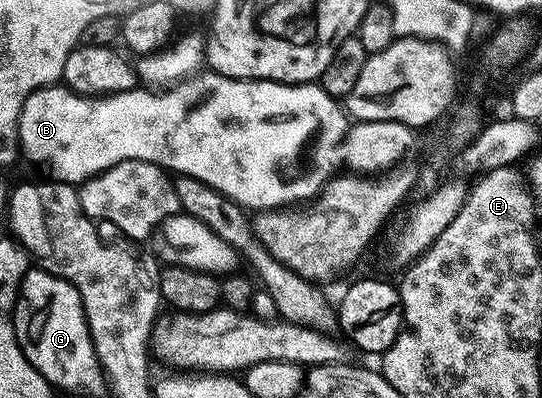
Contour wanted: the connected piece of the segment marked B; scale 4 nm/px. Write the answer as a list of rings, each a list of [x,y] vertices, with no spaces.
[[[202,73],[197,77],[184,79],[182,82],[173,84],[165,89],[155,91],[150,89],[117,91],[115,95],[103,95],[101,97],[78,95],[65,85],[41,87],[38,91],[33,91],[30,94],[28,101],[24,101],[22,112],[20,113],[20,121],[18,122],[18,142],[21,154],[25,158],[27,155],[34,163],[40,162],[41,159],[46,159],[46,167],[50,170],[49,178],[60,183],[81,185],[87,179],[112,169],[112,165],[116,165],[120,161],[132,161],[135,159],[136,161],[148,161],[157,167],[165,167],[167,172],[173,173],[175,176],[187,175],[188,177],[196,177],[201,183],[207,183],[209,187],[219,191],[221,195],[228,196],[233,203],[238,203],[244,208],[260,212],[286,209],[291,205],[302,205],[307,201],[313,200],[321,192],[322,188],[330,182],[335,172],[339,170],[338,162],[344,159],[340,148],[345,144],[351,126],[351,120],[348,118],[343,104],[335,96],[329,95],[317,82],[296,84],[273,83],[267,79],[229,79],[223,75]]]

